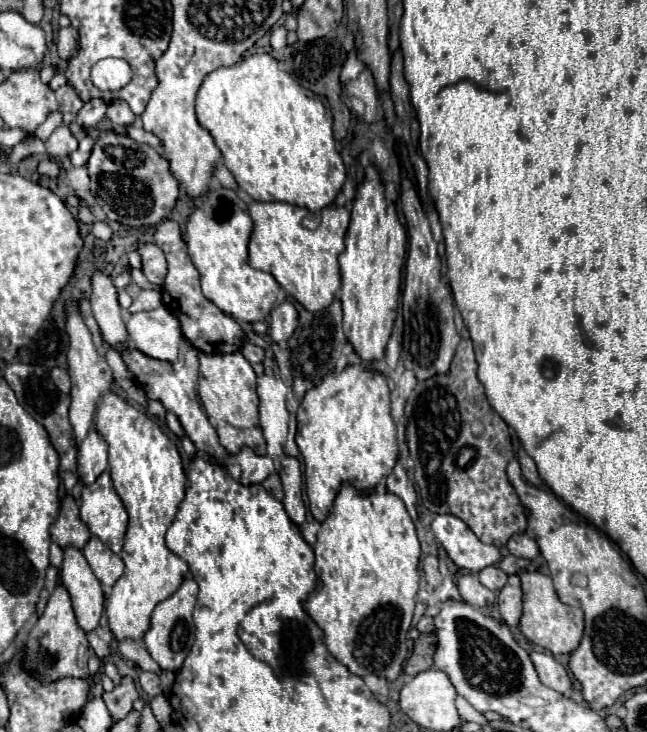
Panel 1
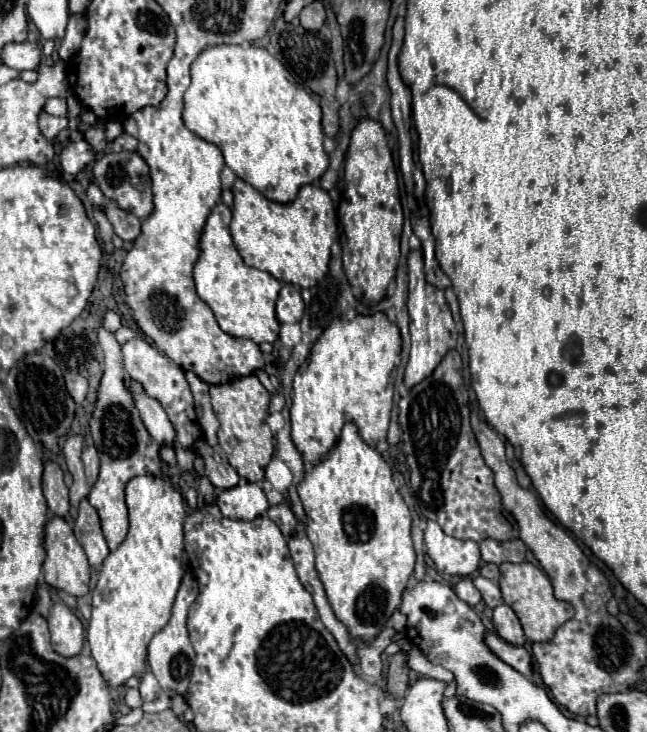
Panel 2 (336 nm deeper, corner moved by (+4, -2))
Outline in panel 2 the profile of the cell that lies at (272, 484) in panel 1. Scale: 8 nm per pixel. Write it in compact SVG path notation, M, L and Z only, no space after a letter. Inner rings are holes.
M284 503L270 507L270 509L266 511L266 515L280 527L280 531L282 531L286 537L288 537L288 535L294 531L294 527L296 527L296 517L294 517L292 509L290 509L288 505L284 505Z

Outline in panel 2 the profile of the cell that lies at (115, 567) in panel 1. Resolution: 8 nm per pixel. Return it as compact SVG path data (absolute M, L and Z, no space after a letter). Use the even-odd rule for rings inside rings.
M84 499L78 509L78 517L74 521L74 535L82 545L84 553L88 555L88 563L92 569L98 569L102 561L108 557L108 545L100 529L100 519L96 509Z

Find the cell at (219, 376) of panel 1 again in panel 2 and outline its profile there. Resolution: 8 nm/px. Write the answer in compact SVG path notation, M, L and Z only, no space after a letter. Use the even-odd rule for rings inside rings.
M246 375L246 377L234 379L230 383L210 385L210 395L212 395L212 409L220 421L218 443L220 443L222 451L226 453L228 463L246 481L252 481L252 483L262 481L264 467L268 465L268 461L272 459L272 453L274 453L272 431L266 425L270 393L264 389L264 385L258 381L256 375Z

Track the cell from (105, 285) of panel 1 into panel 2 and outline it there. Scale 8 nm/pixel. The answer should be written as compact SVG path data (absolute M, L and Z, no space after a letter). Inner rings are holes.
M124 377L124 383L126 383L128 391L134 395L134 405L140 411L140 419L146 425L148 433L154 437L154 441L160 445L174 443L176 431L174 431L170 419L166 417L166 411L160 407L160 403L156 403L156 399L152 399L150 395L144 395L144 391L140 391L140 383L136 383L136 379Z

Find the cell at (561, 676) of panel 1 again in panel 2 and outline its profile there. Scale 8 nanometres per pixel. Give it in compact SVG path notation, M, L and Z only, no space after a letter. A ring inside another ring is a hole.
M486 633L486 645L510 667L520 671L526 677L532 677L532 657L524 647L512 647L512 643L500 639L494 633Z

